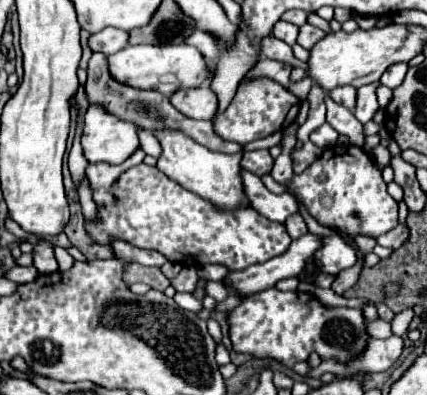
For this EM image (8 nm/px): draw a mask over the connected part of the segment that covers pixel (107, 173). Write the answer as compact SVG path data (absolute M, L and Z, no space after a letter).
M139 148L135 154L131 154L131 158L127 158L127 162L121 162L119 166L107 166L107 164L89 164L87 166L87 178L91 182L91 188L93 188L93 200L97 204L107 204L111 202L111 192L107 190L115 178L119 178L119 174L123 174L125 170L129 170L131 166L143 162L145 158L145 152L143 148Z

